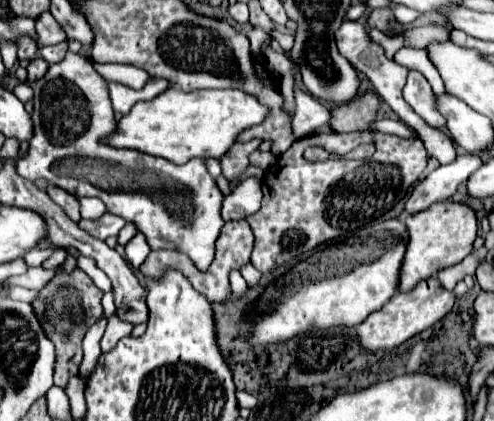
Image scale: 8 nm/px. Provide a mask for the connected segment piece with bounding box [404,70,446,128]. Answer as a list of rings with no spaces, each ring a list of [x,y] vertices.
[[[410,70],[408,82],[404,86],[404,100],[432,126],[432,128],[444,128],[446,118],[438,114],[436,108],[436,96],[428,84],[428,80],[420,74]]]

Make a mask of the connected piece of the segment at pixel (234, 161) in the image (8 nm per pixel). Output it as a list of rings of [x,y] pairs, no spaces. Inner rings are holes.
[[[258,138],[246,142],[246,144],[234,144],[234,148],[230,148],[230,152],[226,152],[226,156],[220,158],[222,174],[228,180],[234,180],[238,174],[242,174],[248,166],[248,154],[252,154],[260,144],[262,144],[262,140],[258,140]]]

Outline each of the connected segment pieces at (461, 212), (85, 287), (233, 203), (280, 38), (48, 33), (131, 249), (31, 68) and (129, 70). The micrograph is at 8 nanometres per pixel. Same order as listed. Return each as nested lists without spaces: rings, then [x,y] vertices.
[[[462,202],[432,204],[424,212],[406,216],[404,224],[408,228],[408,244],[406,244],[406,256],[402,260],[402,272],[398,278],[398,290],[410,290],[420,280],[436,276],[438,270],[454,266],[462,262],[462,258],[474,252],[474,238],[476,238],[478,222],[476,222],[474,210]]]
[[[76,270],[74,274],[62,274],[50,280],[42,290],[38,300],[34,302],[34,312],[40,318],[46,336],[54,342],[56,346],[56,368],[54,368],[54,384],[64,388],[70,376],[78,374],[80,362],[82,362],[82,338],[86,330],[98,322],[104,316],[102,310],[102,290],[94,286],[90,276],[86,272]]]
[[[246,178],[238,186],[232,188],[232,192],[222,202],[222,220],[242,220],[250,214],[254,214],[260,208],[262,190],[258,178]]]
[[[270,32],[270,36],[272,36],[272,40],[276,40],[286,52],[292,48],[292,44],[294,44],[294,36],[290,34],[290,32]]]
[[[44,12],[42,16],[38,16],[36,32],[38,32],[38,48],[48,46],[48,44],[60,44],[66,40],[62,26],[54,20],[50,12]]]
[[[138,232],[128,244],[126,244],[126,258],[132,264],[132,268],[140,268],[140,264],[146,260],[146,256],[150,254],[150,248],[146,244],[146,238]]]
[[[38,58],[38,60],[32,60],[30,64],[28,64],[28,82],[34,82],[34,80],[38,80],[38,78],[42,78],[44,74],[46,74],[46,70],[48,70],[48,62],[44,60],[44,58]]]
[[[93,60],[92,64],[94,64],[95,70],[106,76],[106,80],[116,80],[116,82],[122,82],[132,88],[144,88],[146,80],[150,80],[150,74],[146,70],[140,70],[140,68],[134,68],[128,64],[102,64],[100,66]]]

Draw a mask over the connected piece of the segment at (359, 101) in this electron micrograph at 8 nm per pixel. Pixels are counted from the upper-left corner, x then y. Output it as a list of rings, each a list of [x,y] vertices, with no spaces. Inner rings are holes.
[[[370,90],[366,94],[360,94],[356,100],[350,100],[332,110],[330,126],[338,132],[370,132],[370,124],[376,120],[380,104],[382,100],[378,92]]]

